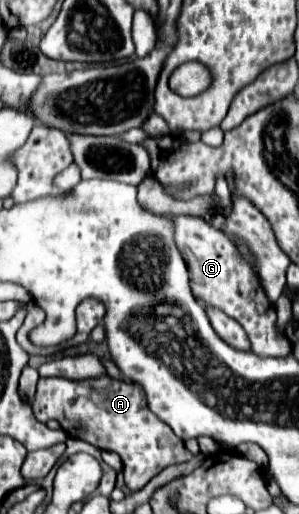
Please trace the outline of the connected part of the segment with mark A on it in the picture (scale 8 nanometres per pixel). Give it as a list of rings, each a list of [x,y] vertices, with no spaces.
[[[100,375],[94,379],[82,379],[82,381],[70,381],[64,377],[48,377],[48,379],[38,381],[36,403],[32,405],[32,409],[34,409],[36,419],[40,419],[42,423],[46,423],[48,419],[56,419],[70,437],[88,441],[88,443],[96,445],[98,449],[118,453],[122,459],[122,465],[124,465],[124,469],[122,469],[124,481],[126,481],[130,491],[138,491],[140,487],[144,487],[164,467],[184,463],[184,461],[190,461],[194,457],[186,449],[184,441],[180,441],[168,425],[164,425],[160,419],[156,419],[156,415],[152,415],[152,411],[148,409],[144,389],[132,381],[114,379],[110,375]]]

